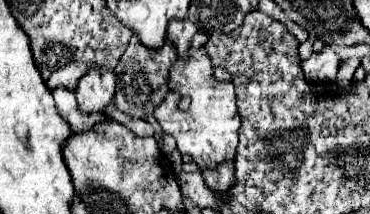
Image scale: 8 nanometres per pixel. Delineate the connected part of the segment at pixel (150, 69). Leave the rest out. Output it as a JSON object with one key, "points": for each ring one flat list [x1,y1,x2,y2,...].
{"points":[[133,33,125,53,121,55,115,73,117,73,117,89,115,89,115,105,135,117,143,117,143,109,157,107,163,97,167,95,167,77,169,77,169,65,177,59,177,51,173,49,173,43,165,39,165,45,161,49,149,49,141,45,137,33]]}

